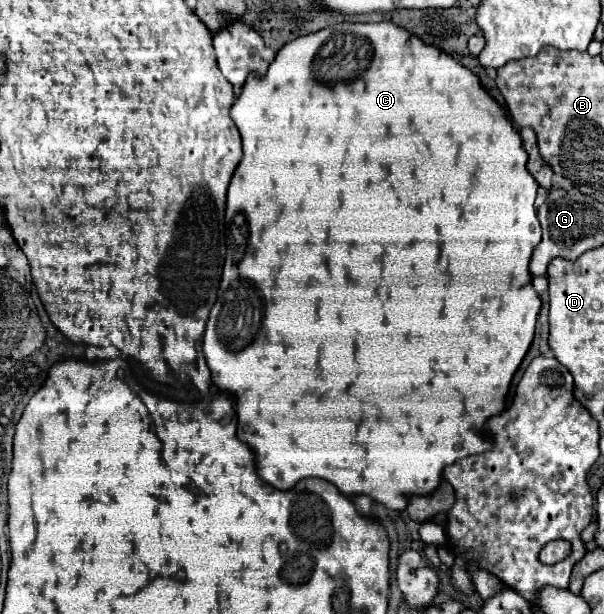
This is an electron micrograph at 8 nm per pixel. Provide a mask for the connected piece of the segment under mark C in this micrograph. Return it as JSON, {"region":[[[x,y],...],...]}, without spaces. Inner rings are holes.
{"region":[[[342,22],[342,24],[322,28],[314,34],[306,34],[306,36],[300,36],[300,38],[284,44],[278,50],[272,64],[268,66],[266,74],[262,74],[262,76],[250,74],[248,76],[248,80],[242,88],[242,94],[232,104],[232,120],[238,126],[238,132],[242,136],[244,156],[242,156],[242,160],[240,160],[240,164],[238,164],[238,168],[230,180],[230,186],[228,186],[228,202],[226,202],[226,248],[228,248],[228,252],[226,252],[224,274],[222,274],[222,282],[220,282],[220,290],[218,290],[218,300],[210,310],[210,318],[206,322],[206,332],[204,332],[204,356],[206,356],[208,368],[212,372],[212,382],[220,390],[228,390],[236,396],[236,402],[238,402],[238,408],[236,408],[238,430],[236,430],[236,434],[254,452],[256,470],[258,470],[258,476],[262,480],[266,480],[268,484],[272,484],[280,490],[288,490],[288,488],[292,488],[292,484],[296,484],[302,478],[318,476],[318,478],[332,482],[342,494],[348,494],[348,496],[350,494],[366,494],[372,500],[382,502],[390,510],[404,510],[408,494],[428,494],[436,488],[436,484],[440,482],[440,474],[442,474],[444,466],[454,464],[456,460],[460,460],[464,456],[482,454],[492,446],[492,442],[488,438],[482,438],[484,436],[482,434],[484,422],[490,416],[500,414],[504,410],[504,398],[508,394],[512,376],[518,370],[518,366],[520,366],[522,358],[526,356],[526,352],[532,344],[532,338],[534,338],[534,326],[536,326],[536,318],[538,318],[542,302],[540,302],[534,286],[530,286],[530,288],[524,288],[524,286],[532,284],[528,264],[530,264],[532,250],[540,242],[540,222],[538,222],[536,208],[534,208],[534,200],[536,200],[539,185],[536,178],[526,168],[528,154],[522,146],[522,136],[514,128],[506,106],[496,102],[484,90],[484,86],[472,74],[470,68],[460,64],[456,58],[452,58],[452,54],[442,52],[440,48],[434,48],[432,44],[422,42],[418,36],[412,36],[408,30],[398,28],[396,24],[390,24],[390,22],[380,22],[380,24]]]}

